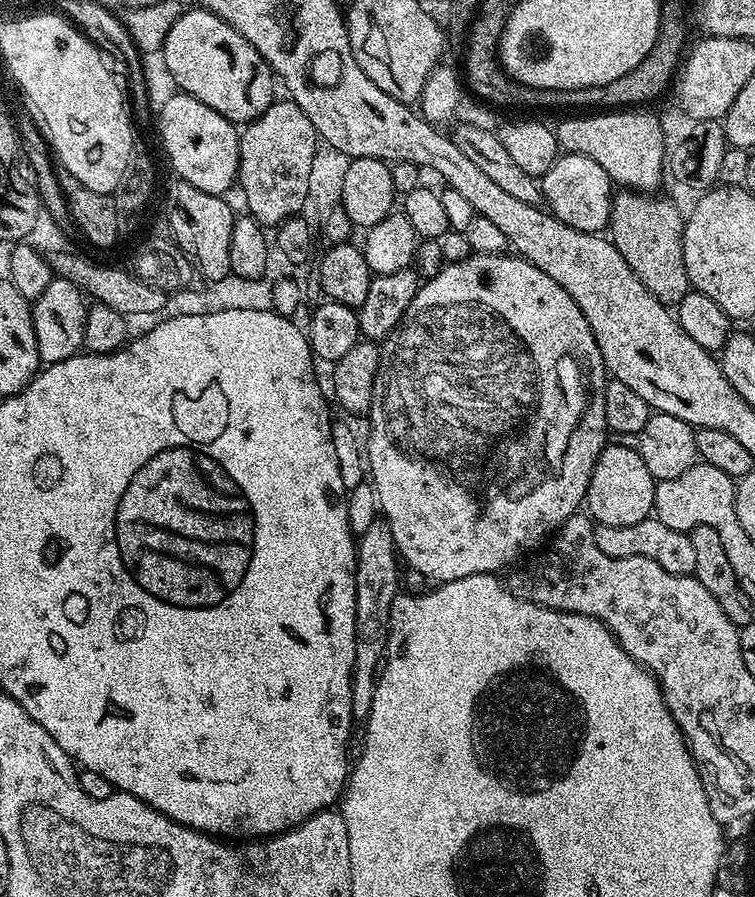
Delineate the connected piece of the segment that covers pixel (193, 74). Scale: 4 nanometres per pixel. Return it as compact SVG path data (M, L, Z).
M193 6L184 10L166 34L162 63L183 95L198 98L210 110L218 110L222 118L237 126L257 120L274 103L274 73L267 62L222 18L213 12Z

